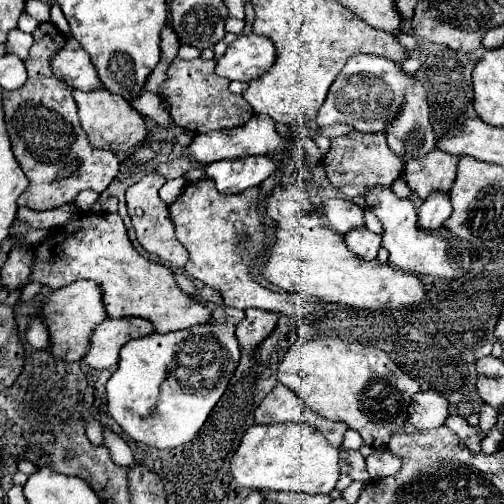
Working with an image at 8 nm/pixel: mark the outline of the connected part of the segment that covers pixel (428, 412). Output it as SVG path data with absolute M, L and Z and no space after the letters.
M420 390L412 396L408 414L408 422L416 430L438 428L450 416L450 402L436 390Z

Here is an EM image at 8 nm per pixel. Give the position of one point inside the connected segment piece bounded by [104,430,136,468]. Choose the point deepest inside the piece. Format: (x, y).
(121, 454)

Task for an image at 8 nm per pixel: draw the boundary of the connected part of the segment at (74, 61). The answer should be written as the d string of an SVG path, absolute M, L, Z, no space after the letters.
M68 38L66 46L52 58L52 70L66 84L80 90L98 90L102 88L100 78L96 76L96 68L90 62L90 56L78 46L74 38Z

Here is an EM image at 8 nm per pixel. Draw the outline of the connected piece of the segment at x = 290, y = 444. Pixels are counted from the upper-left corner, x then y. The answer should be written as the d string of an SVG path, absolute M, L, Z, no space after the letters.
M284 422L262 426L254 424L242 436L238 450L230 462L232 476L242 488L250 490L296 490L306 494L328 494L338 478L338 450L328 444L324 434L308 424Z

